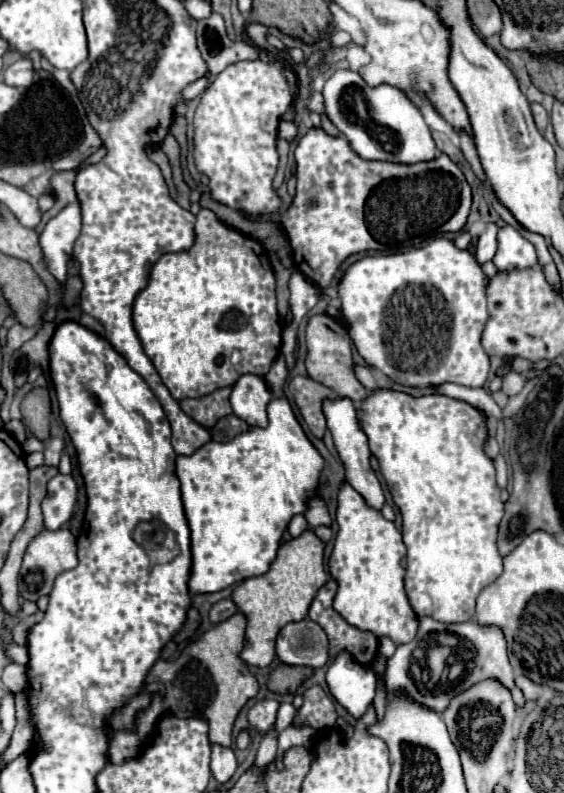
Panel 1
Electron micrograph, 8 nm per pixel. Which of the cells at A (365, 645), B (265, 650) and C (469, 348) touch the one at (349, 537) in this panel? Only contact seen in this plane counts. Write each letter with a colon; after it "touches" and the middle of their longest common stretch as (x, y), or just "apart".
A: touches (342, 617)
B: touches (327, 552)
C: apart

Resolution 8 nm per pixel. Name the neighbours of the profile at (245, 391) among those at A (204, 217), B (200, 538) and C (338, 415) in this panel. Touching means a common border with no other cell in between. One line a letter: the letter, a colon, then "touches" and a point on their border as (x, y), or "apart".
A: touches (247, 373)
B: touches (267, 416)
C: apart

